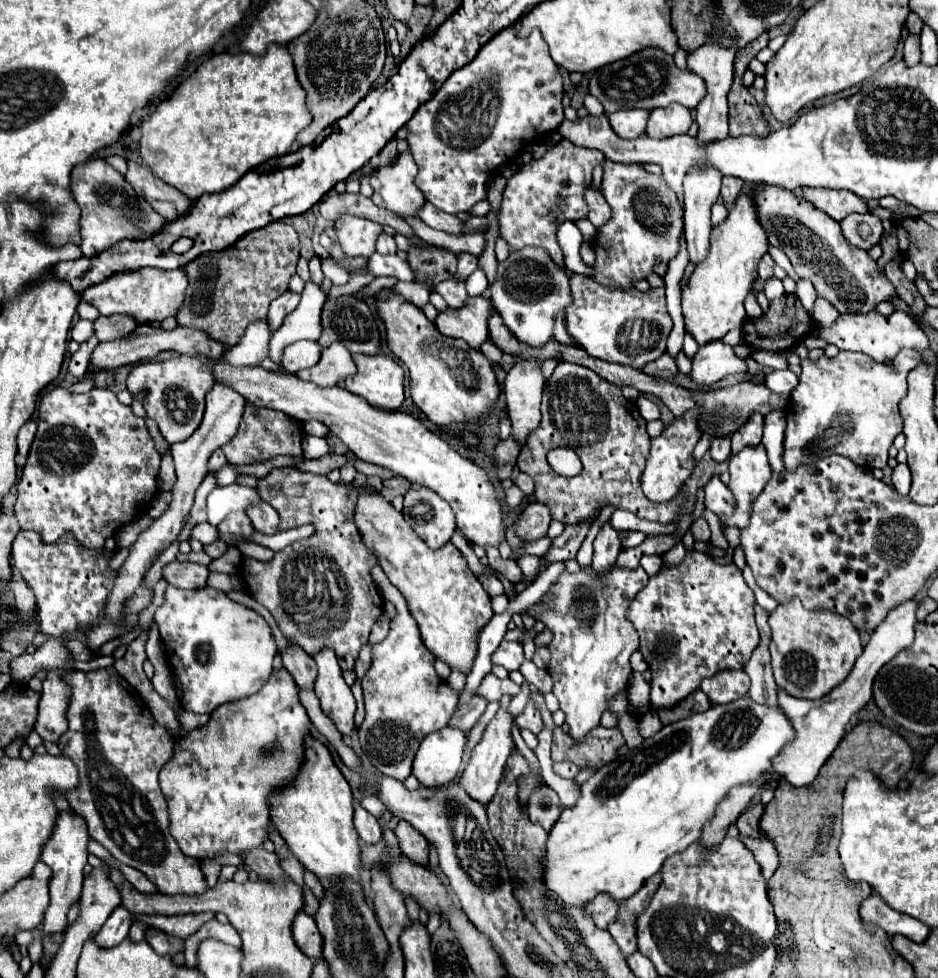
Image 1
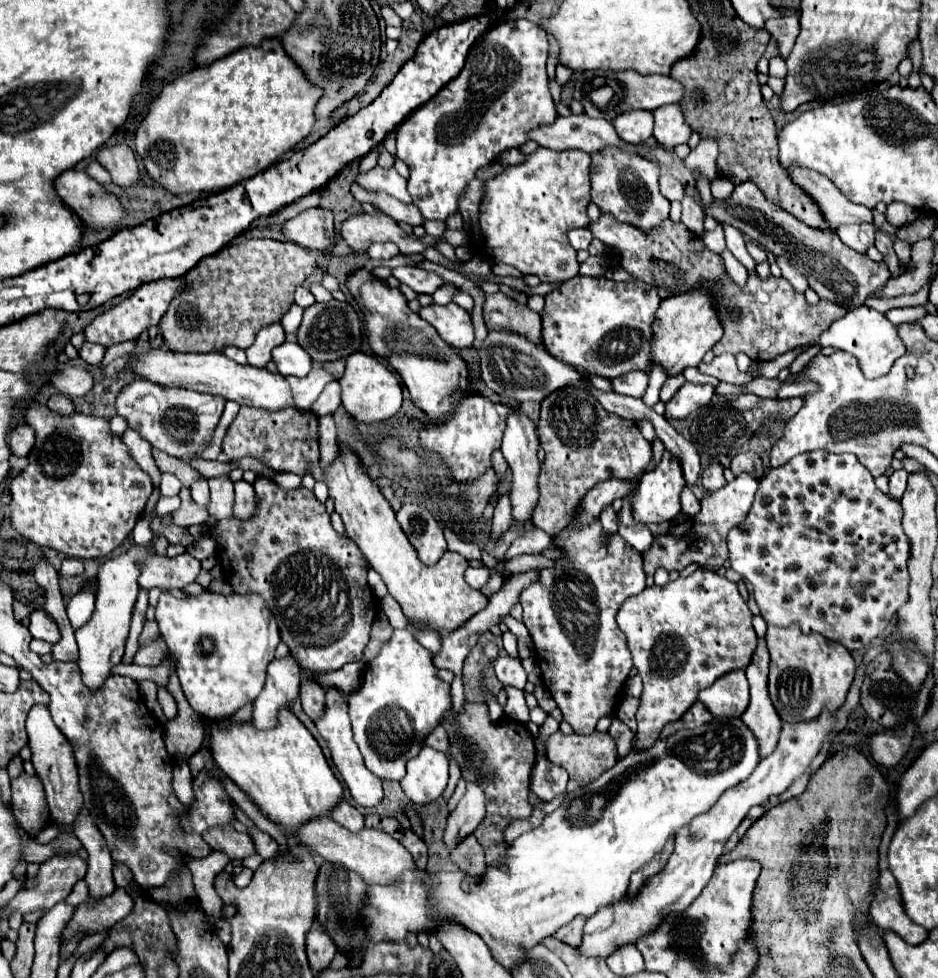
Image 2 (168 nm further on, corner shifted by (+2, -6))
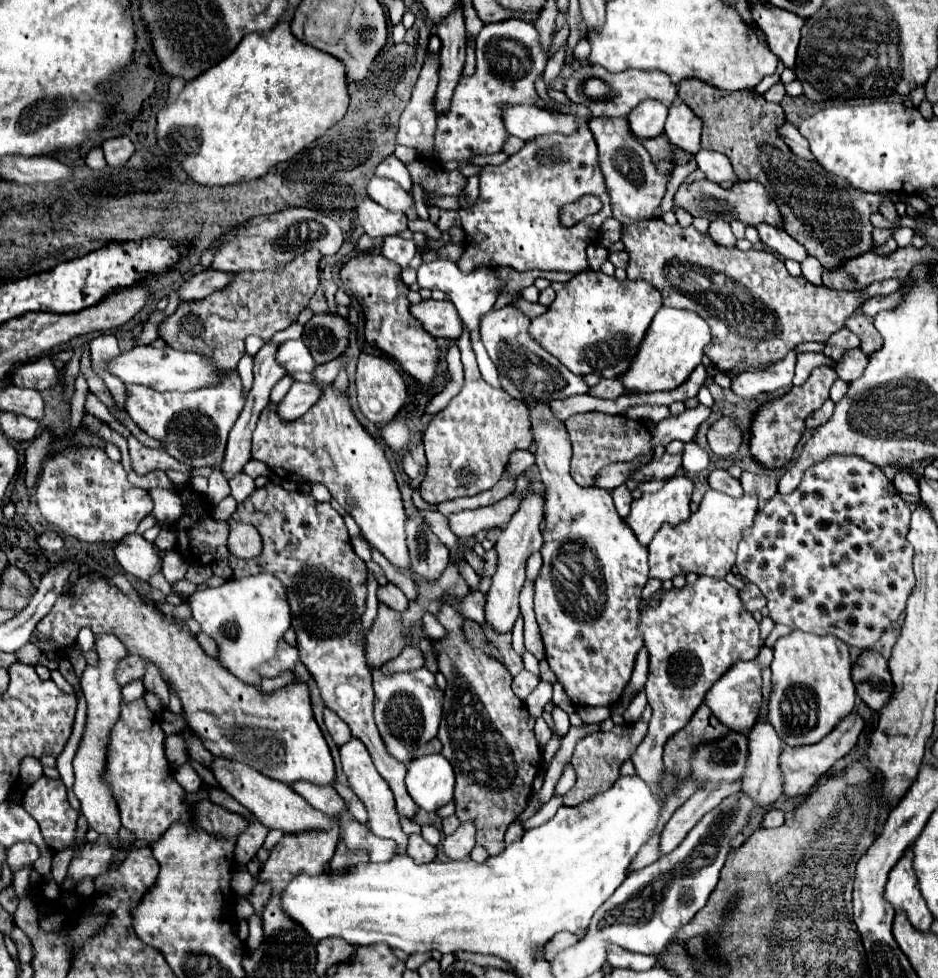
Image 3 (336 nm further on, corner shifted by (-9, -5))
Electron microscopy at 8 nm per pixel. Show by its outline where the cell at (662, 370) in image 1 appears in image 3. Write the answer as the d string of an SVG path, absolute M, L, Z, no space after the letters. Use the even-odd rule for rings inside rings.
M615 378L615 380L601 380L595 388L591 388L591 394L593 396L611 398L611 400L617 400L625 392L627 392L627 388L623 386L623 382L619 378Z

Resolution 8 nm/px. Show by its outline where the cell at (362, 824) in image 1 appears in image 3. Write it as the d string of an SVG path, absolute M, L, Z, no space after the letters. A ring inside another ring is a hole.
M295 782L291 788L297 794L301 794L303 798L307 798L307 802L311 802L311 806L315 806L317 810L323 810L325 814L341 816L347 812L347 802L337 794L335 788L313 786L309 782Z

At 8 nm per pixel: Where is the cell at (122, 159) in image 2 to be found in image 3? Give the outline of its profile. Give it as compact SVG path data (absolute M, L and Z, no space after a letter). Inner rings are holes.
M127 136L109 138L103 142L101 148L103 148L105 160L111 168L123 168L129 162L129 158L135 154L135 144Z

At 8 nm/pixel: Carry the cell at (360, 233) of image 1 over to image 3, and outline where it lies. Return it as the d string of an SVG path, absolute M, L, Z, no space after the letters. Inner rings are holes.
M365 198L357 206L357 220L363 226L365 234L369 234L371 238L397 236L407 230L407 216L405 214L383 210L383 206L379 206L377 202L371 202L369 198Z

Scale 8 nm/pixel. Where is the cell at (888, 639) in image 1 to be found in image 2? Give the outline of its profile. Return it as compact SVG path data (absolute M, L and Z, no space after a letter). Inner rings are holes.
M824 711L818 719L798 725L784 725L780 733L780 743L774 749L770 757L760 761L756 771L736 787L724 791L720 799L714 803L712 809L708 809L704 815L698 815L676 835L676 849L670 855L666 867L656 873L654 877L646 879L640 895L636 899L618 899L616 903L610 903L608 907L600 907L596 915L588 917L584 931L582 931L582 943L578 947L580 955L584 957L608 957L614 951L618 951L624 945L636 945L642 935L652 933L666 915L670 913L682 913L690 907L690 903L700 895L700 891L708 885L708 879L712 877L714 865L718 857L724 853L724 845L730 839L730 835L738 829L746 813L752 805L762 805L770 797L776 797L784 793L794 779L808 773L810 761L818 755L822 741L828 737L834 723L834 715Z

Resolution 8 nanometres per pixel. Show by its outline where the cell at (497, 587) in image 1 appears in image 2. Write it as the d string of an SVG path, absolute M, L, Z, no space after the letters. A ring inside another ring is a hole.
M468 567L468 571L464 573L464 577L466 577L466 583L470 587L480 589L480 587L484 587L488 583L490 571L488 571L488 567L478 567L478 569L476 567Z

